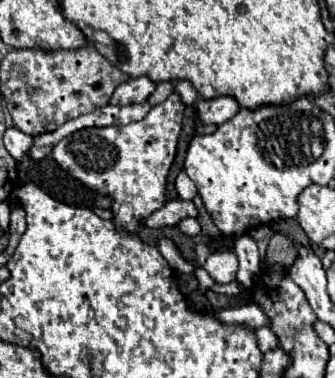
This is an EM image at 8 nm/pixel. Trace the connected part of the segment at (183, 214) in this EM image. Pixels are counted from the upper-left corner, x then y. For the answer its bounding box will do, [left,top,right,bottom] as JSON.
[145,198,199,228]

